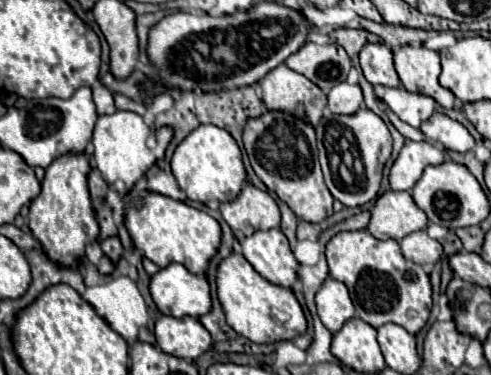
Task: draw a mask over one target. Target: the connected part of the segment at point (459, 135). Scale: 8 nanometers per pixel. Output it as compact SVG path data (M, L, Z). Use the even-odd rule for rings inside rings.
M432 114L422 126L420 130L424 132L424 136L432 142L440 142L446 150L452 152L470 152L474 148L474 138L470 136L470 132L456 120L450 120L446 114Z

